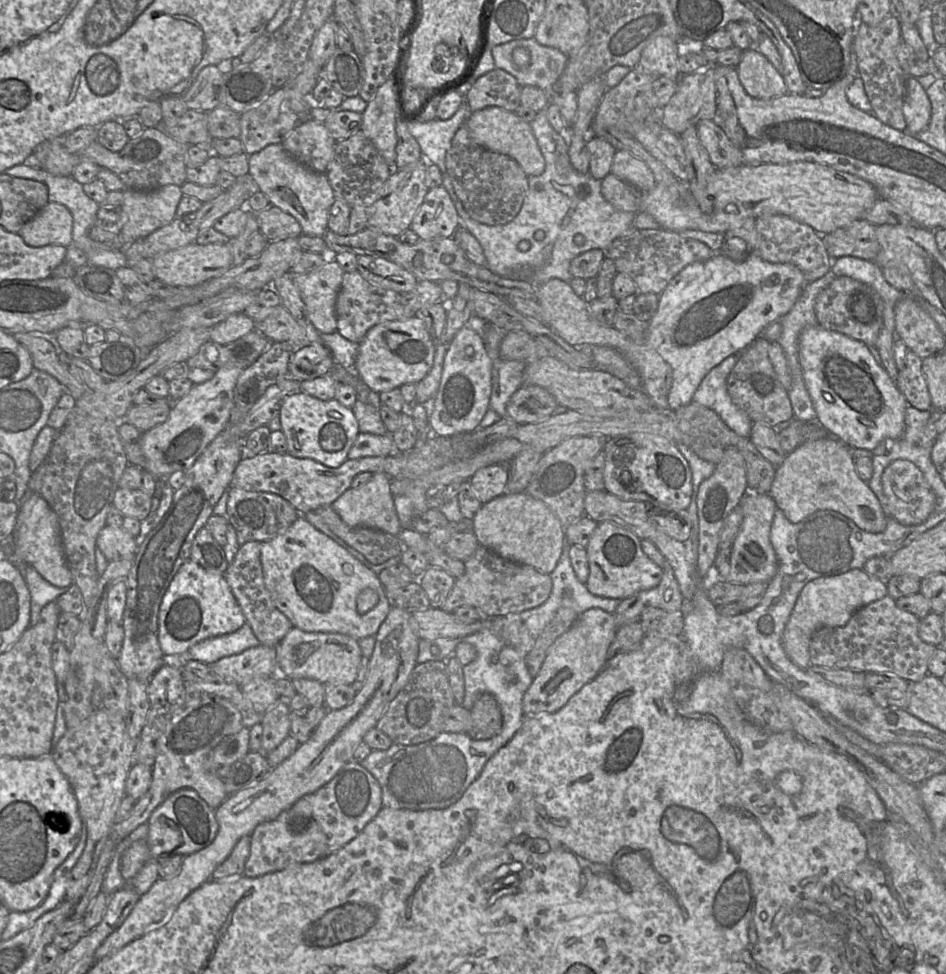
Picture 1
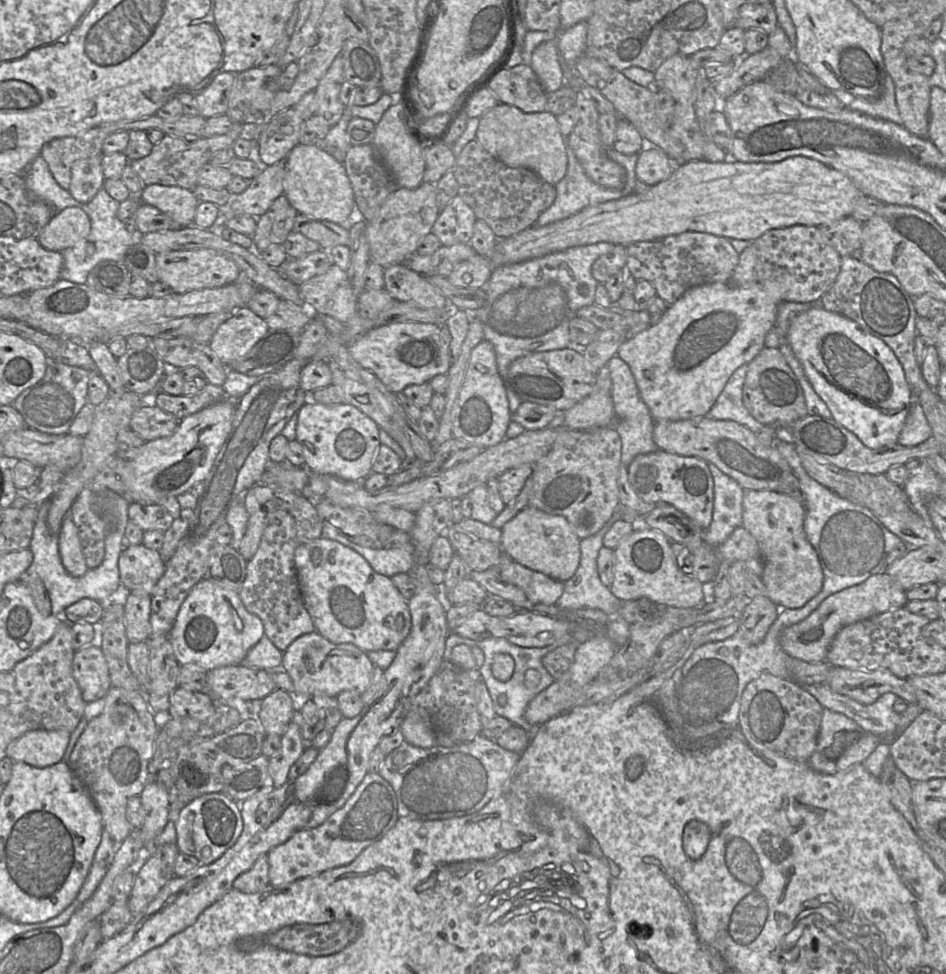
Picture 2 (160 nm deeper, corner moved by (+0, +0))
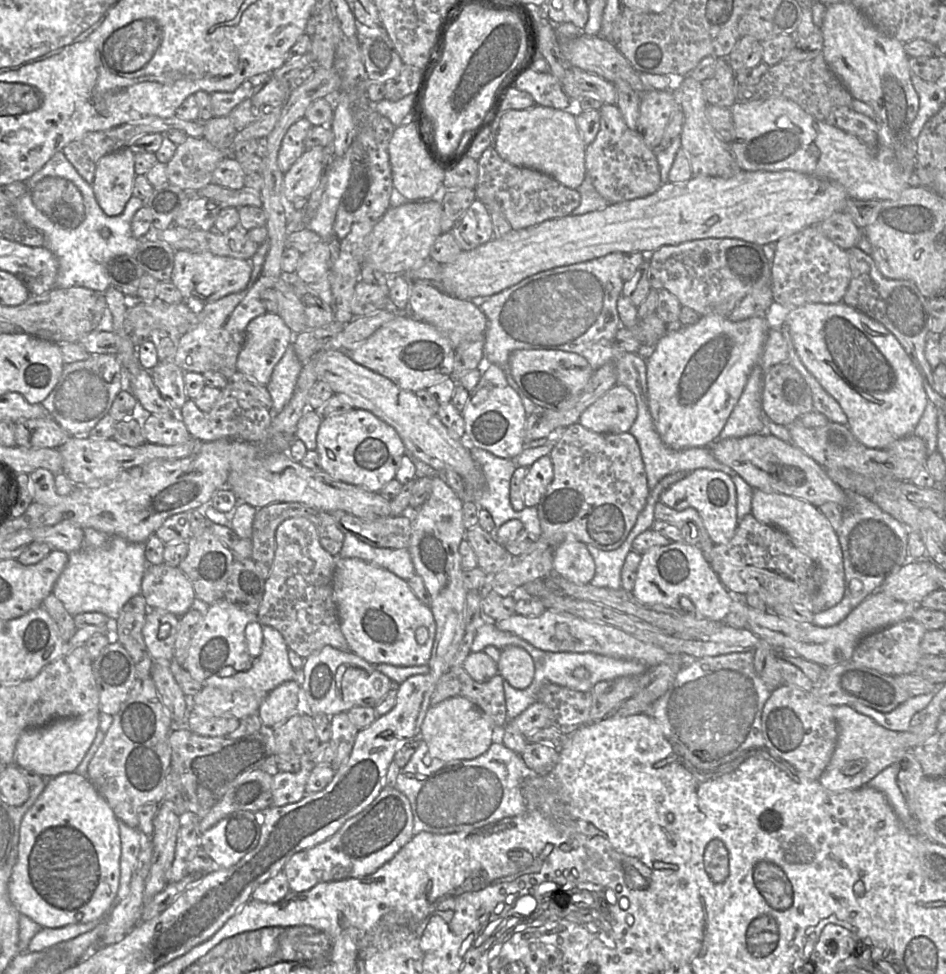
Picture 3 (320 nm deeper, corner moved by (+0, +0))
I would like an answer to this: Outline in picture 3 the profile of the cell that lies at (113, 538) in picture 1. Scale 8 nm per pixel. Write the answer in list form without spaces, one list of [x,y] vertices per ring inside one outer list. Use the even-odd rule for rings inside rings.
[[[165,562],[148,565],[140,594],[150,608],[165,610],[179,617],[192,609],[197,599],[186,575],[178,567]]]

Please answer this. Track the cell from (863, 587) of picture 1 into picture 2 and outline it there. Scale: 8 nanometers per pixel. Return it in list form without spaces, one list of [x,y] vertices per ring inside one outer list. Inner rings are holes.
[[[886,572],[872,575],[861,584],[828,596],[806,619],[785,628],[780,635],[781,647],[789,658],[808,663],[825,662],[832,640],[843,627],[903,608],[908,601],[906,591],[895,578]]]

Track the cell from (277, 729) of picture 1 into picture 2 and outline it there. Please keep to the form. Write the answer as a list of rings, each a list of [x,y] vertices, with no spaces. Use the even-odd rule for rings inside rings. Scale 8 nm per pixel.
[[[292,721],[287,732],[281,736],[281,748],[268,759],[274,788],[282,787],[288,782],[290,767],[299,759],[304,749],[300,729]]]

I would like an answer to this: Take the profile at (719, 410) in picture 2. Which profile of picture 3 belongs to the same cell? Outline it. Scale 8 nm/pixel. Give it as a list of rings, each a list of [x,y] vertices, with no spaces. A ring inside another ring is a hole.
[[[759,362],[753,367],[745,388],[719,436],[720,439],[767,433],[762,420],[761,391],[762,367]]]

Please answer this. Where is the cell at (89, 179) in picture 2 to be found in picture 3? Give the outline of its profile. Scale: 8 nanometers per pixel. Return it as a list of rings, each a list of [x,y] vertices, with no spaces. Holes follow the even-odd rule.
[[[130,149],[103,156],[91,182],[98,205],[108,216],[120,215],[133,196],[135,153]]]

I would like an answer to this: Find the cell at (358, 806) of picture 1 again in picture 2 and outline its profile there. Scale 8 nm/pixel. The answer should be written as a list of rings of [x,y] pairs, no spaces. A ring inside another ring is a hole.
[[[369,771],[344,806],[331,814],[325,822],[315,828],[296,831],[286,842],[272,848],[267,853],[269,884],[274,887],[283,886],[302,878],[350,864],[365,848],[383,838],[396,824],[399,817],[394,789],[380,775]]]

